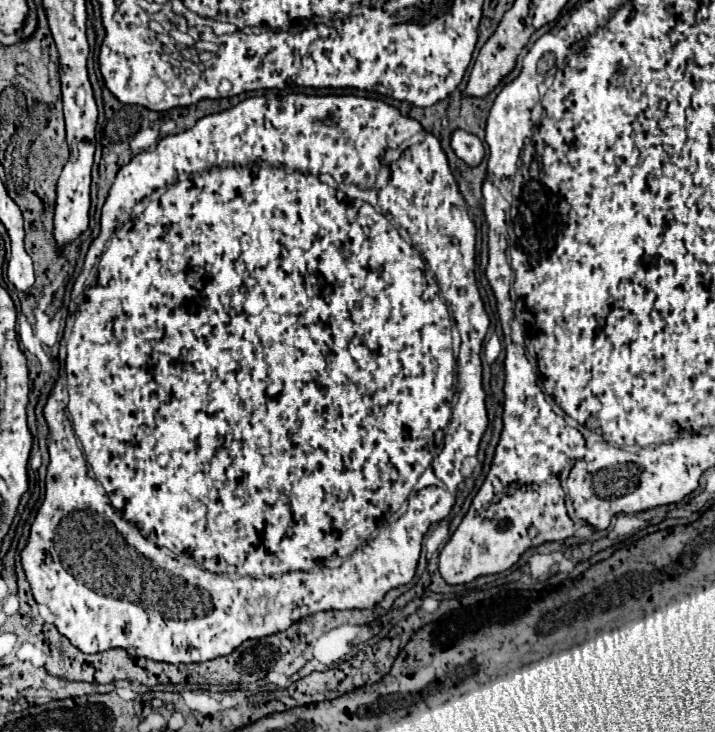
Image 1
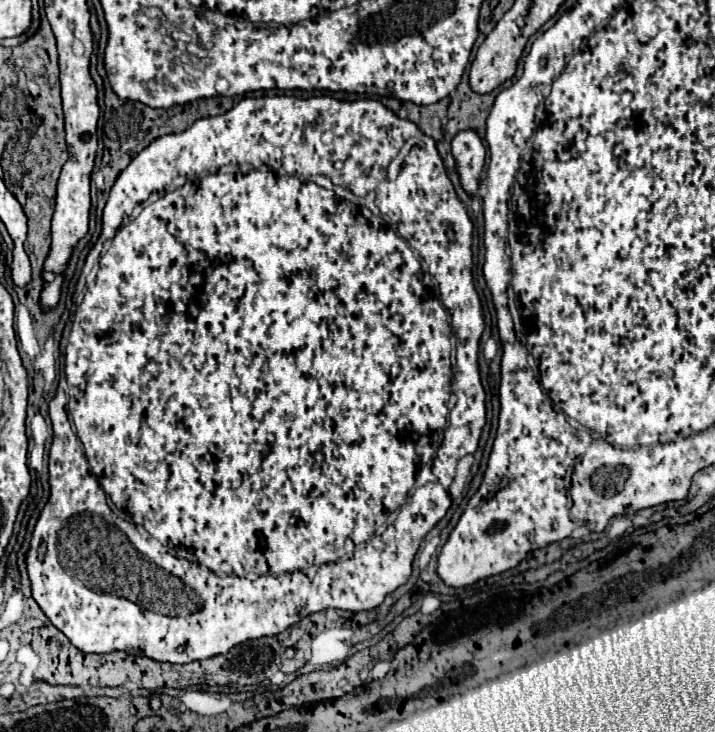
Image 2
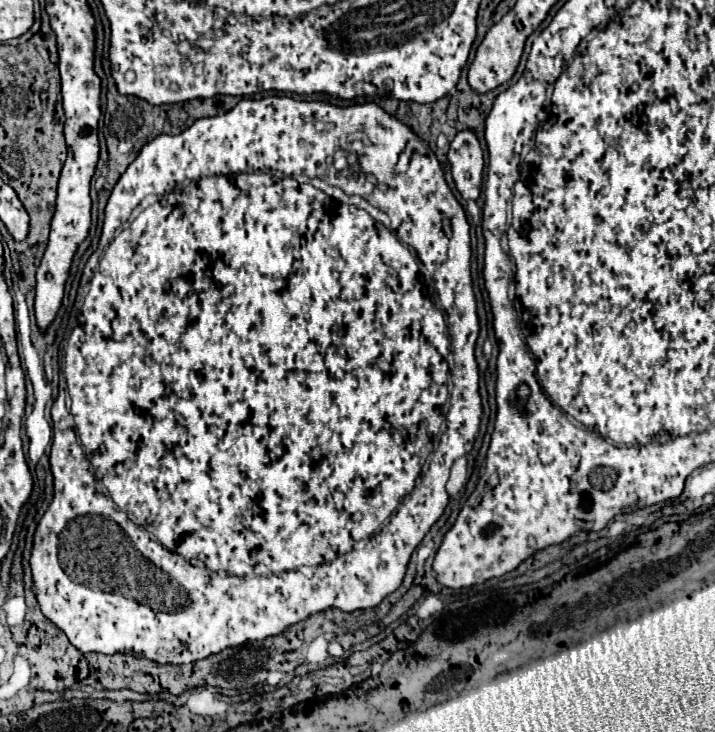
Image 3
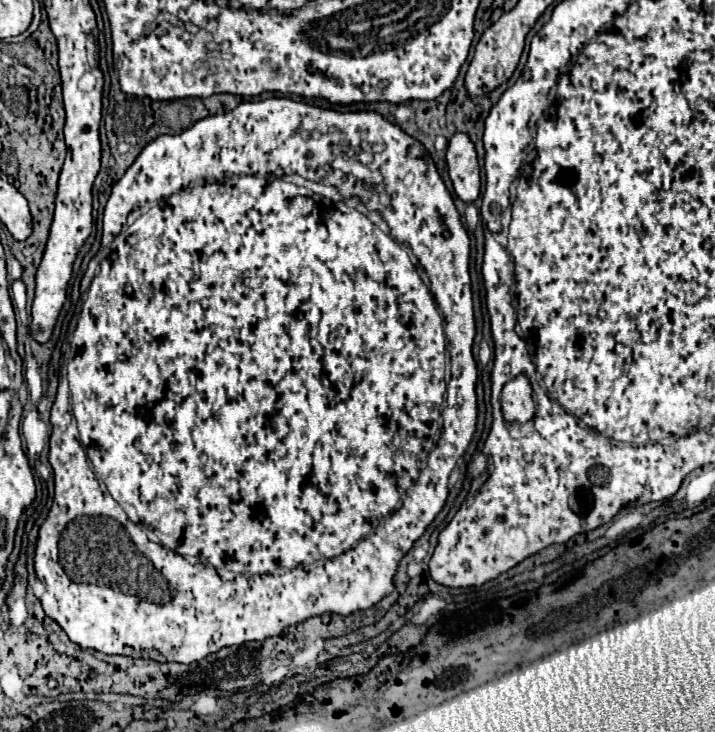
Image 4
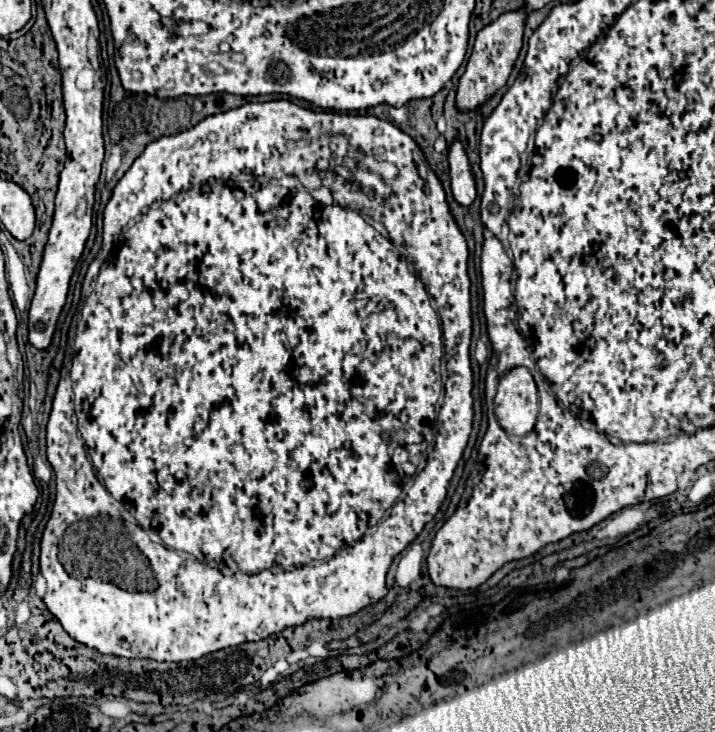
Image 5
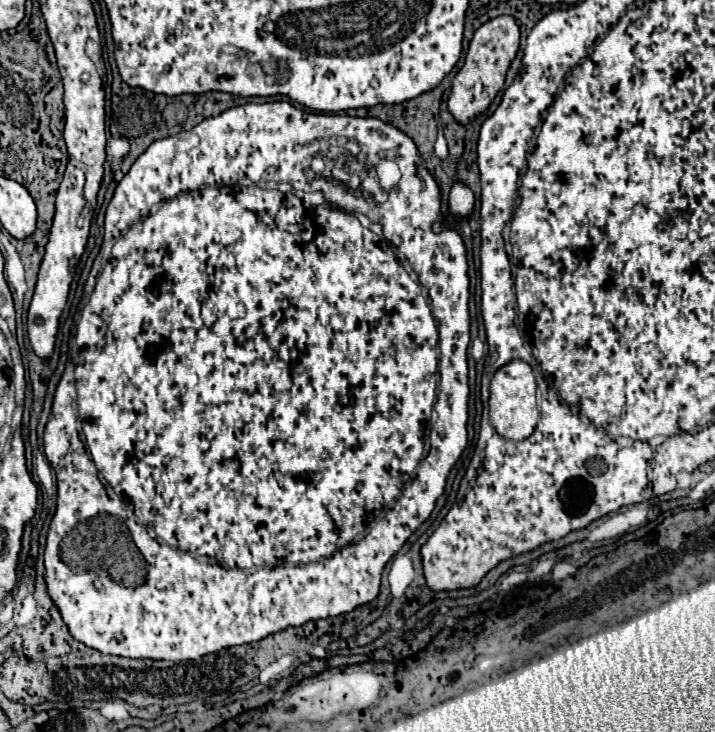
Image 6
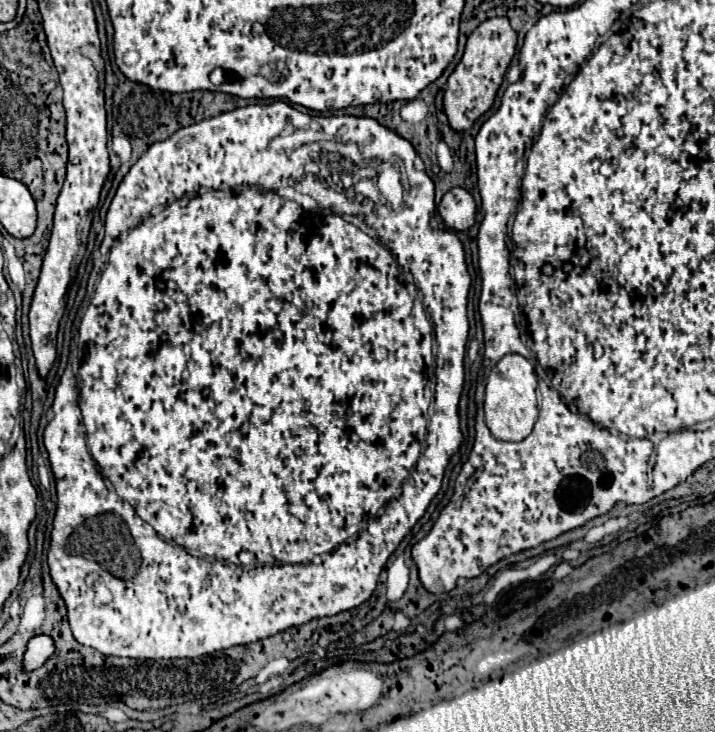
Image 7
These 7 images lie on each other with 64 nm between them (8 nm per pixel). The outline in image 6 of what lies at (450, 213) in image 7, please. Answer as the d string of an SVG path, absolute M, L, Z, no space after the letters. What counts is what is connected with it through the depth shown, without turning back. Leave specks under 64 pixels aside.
M456 182L450 190L450 210L458 216L458 218L468 218L472 206L474 206L474 192L464 184L464 182Z

